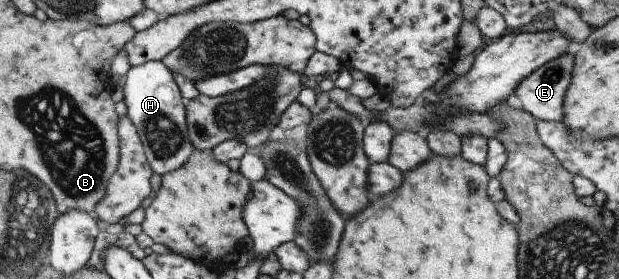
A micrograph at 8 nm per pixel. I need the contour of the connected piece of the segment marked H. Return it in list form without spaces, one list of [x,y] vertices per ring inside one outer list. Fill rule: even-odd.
[[[153,60],[132,67],[123,81],[123,101],[127,115],[135,123],[145,144],[151,169],[161,176],[179,169],[197,150],[188,132],[187,102],[174,76],[164,61]]]

